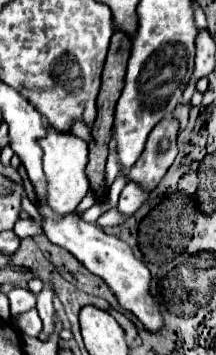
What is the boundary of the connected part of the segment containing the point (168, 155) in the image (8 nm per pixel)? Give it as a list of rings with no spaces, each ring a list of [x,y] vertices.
[[[170,118],[168,122],[160,122],[160,126],[156,126],[148,136],[144,154],[140,154],[136,166],[128,172],[128,178],[138,182],[146,192],[154,190],[178,154],[176,136],[178,120]]]

